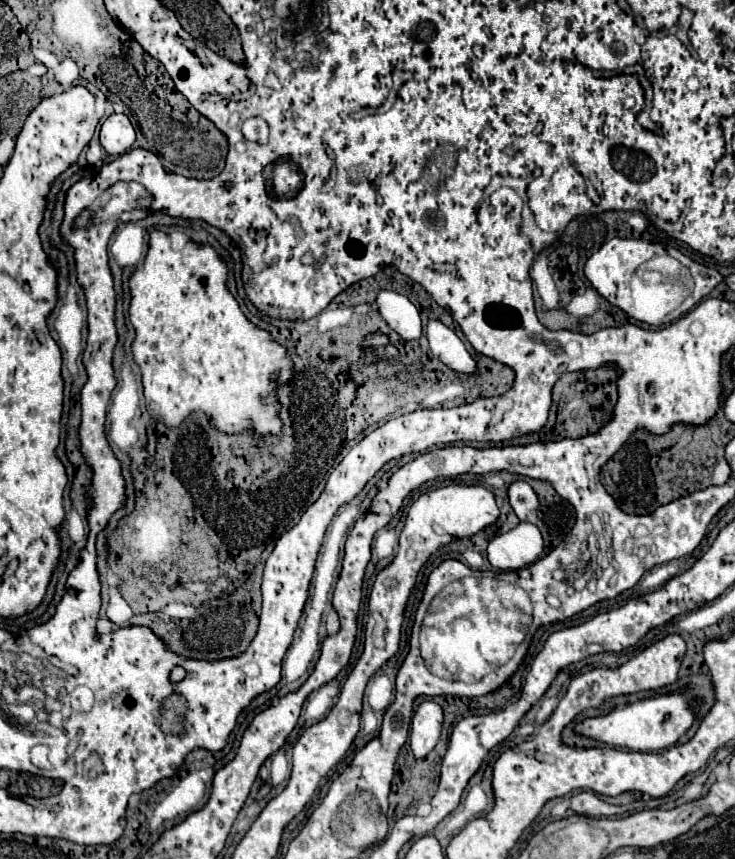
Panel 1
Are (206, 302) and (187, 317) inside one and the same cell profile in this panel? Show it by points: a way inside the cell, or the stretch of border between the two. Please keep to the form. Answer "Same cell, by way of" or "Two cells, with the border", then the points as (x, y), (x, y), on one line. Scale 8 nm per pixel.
Same cell, by way of (196, 308)

